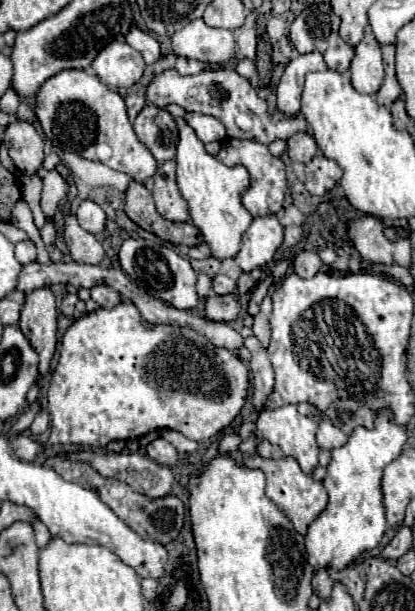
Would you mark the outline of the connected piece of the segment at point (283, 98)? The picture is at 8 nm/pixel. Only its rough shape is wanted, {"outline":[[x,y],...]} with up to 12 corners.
{"outline":[[323,54],[293,58],[277,86],[277,106],[285,114],[301,108],[303,80],[325,70]]}

